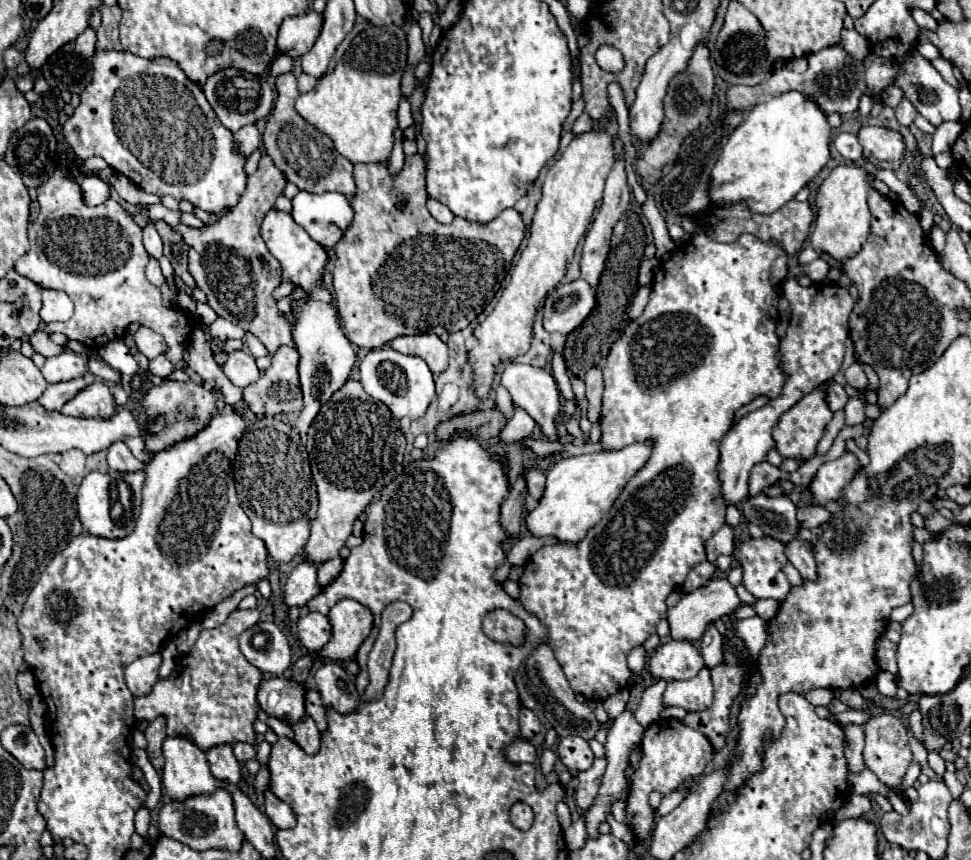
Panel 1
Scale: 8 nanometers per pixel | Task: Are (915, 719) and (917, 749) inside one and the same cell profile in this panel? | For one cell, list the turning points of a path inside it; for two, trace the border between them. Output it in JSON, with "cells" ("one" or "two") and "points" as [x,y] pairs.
{"cells":"two","points":[[907,726],[910,727],[910,730],[913,732],[916,740],[922,744]]}

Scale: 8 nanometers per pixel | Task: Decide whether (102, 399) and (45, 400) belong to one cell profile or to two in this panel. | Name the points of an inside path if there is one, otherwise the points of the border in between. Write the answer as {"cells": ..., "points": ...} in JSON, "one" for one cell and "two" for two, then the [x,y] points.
{"cells":"two","points":[[61,412],[63,405],[68,400],[73,399],[76,392],[81,391],[88,384]]}

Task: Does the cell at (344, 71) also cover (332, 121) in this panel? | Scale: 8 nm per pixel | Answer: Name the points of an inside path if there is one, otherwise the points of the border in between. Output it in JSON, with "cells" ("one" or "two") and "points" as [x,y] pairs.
{"cells":"one","points":[[344,84]]}

